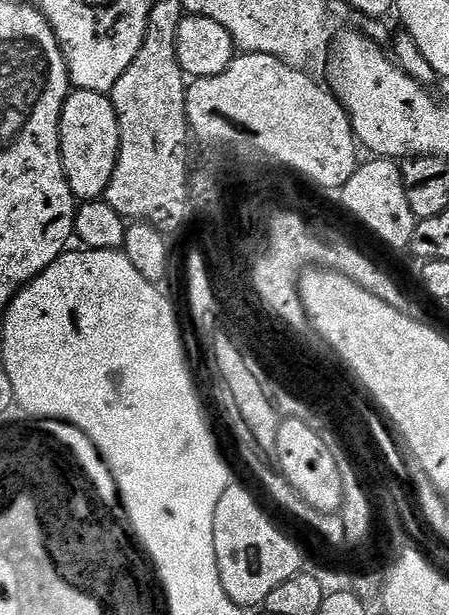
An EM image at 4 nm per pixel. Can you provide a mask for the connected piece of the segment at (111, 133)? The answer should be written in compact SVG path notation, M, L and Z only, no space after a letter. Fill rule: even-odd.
M72 90L65 102L59 122L59 148L61 161L65 169L65 177L69 181L69 189L76 200L103 199L109 189L109 181L113 181L113 169L119 156L119 118L115 106L111 103L110 94L102 91Z

